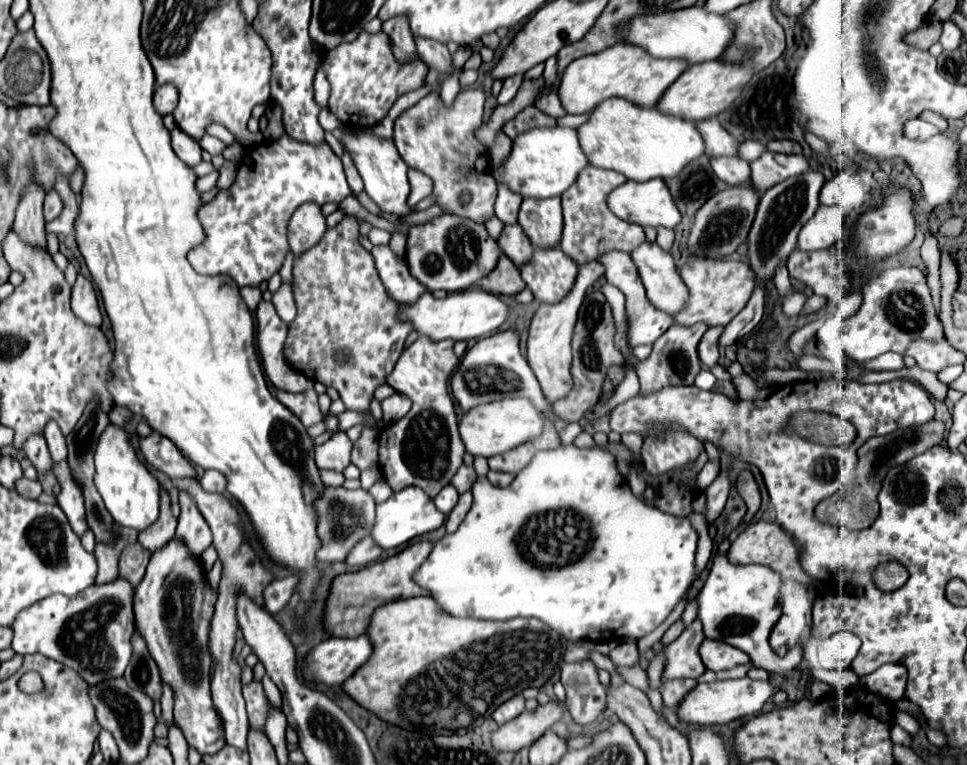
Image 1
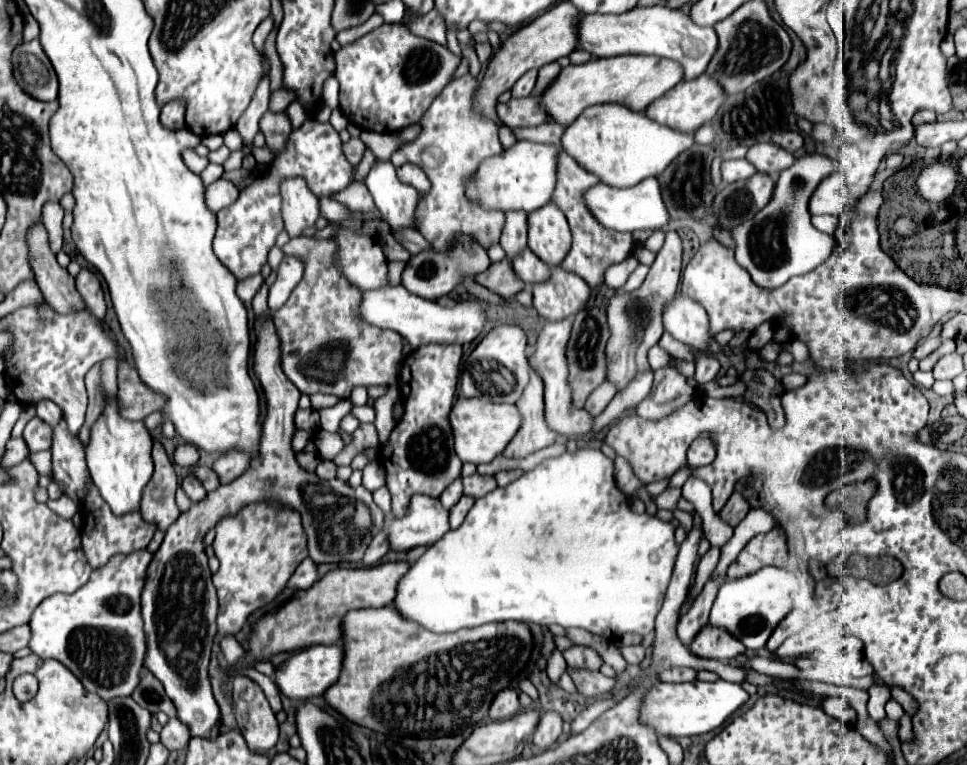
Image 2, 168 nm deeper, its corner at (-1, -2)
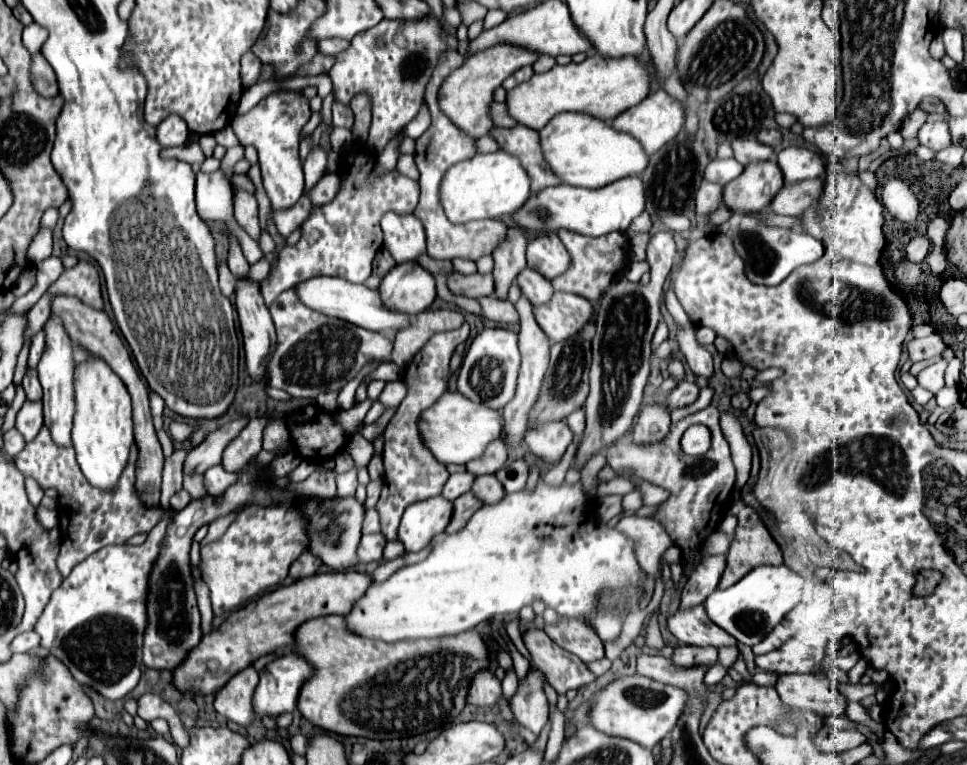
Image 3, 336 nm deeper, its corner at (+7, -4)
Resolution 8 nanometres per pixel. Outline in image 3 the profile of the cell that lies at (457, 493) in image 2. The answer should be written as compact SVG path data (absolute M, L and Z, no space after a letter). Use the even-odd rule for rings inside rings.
M464 472L464 474L452 474L452 476L448 478L448 482L444 484L442 496L444 496L446 500L456 500L458 496L462 496L464 492L470 490L472 482L474 482L474 474L470 474L470 472Z

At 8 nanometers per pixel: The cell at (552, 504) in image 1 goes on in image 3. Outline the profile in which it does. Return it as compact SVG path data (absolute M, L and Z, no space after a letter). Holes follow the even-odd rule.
M538 478L534 490L520 490L506 494L496 504L484 504L468 524L454 534L438 534L430 542L432 550L426 560L404 566L392 574L386 582L374 584L366 590L366 596L354 604L354 612L346 616L350 628L360 636L370 636L376 640L414 640L414 638L438 638L444 634L460 634L490 620L492 616L518 616L524 606L534 602L544 602L558 616L576 618L586 622L602 640L616 640L620 636L622 624L630 612L638 608L638 596L626 596L626 590L642 590L646 582L646 572L636 558L636 540L624 532L610 528L596 514L596 504L588 500L582 480L568 484L566 480L558 486ZM600 592L618 594L616 606L600 604Z

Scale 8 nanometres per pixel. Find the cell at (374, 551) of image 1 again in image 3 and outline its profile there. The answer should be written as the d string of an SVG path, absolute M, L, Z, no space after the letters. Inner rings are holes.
M366 534L366 536L362 536L360 546L358 546L358 558L360 558L360 562L380 560L384 544L386 544L386 538L382 534Z

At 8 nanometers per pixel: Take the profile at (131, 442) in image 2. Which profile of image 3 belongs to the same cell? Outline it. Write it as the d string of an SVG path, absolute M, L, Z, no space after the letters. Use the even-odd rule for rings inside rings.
M98 356L76 368L74 390L76 390L74 394L76 412L74 412L72 442L76 450L76 460L82 468L82 474L94 488L102 492L114 492L122 472L128 466L130 450L134 446L130 394L122 384L122 380L112 372L112 368L104 364L104 360Z

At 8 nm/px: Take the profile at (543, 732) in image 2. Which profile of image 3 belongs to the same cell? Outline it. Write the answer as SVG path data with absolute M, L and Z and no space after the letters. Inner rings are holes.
M528 672L526 680L518 686L518 692L510 700L514 718L534 734L540 734L548 722L548 700L542 690L542 682L542 672Z

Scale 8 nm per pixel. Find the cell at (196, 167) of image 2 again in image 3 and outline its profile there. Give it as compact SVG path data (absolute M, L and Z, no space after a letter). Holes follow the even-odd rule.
M203 134L198 138L198 144L204 152L206 158L210 158L213 155L214 148L216 148L216 140L213 134Z

